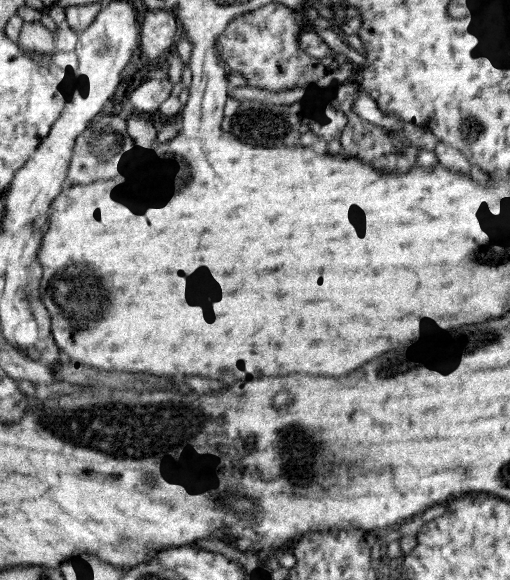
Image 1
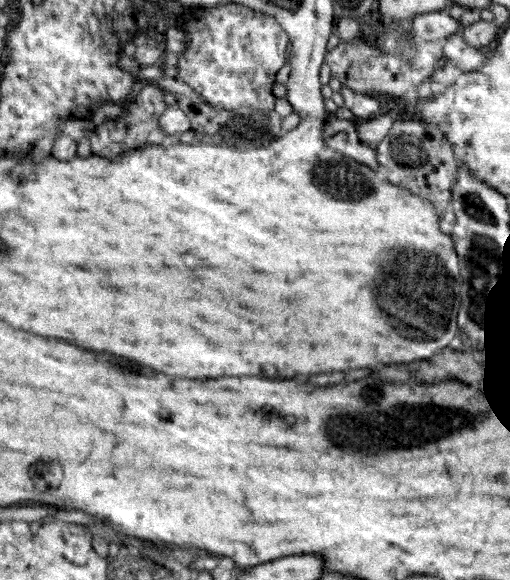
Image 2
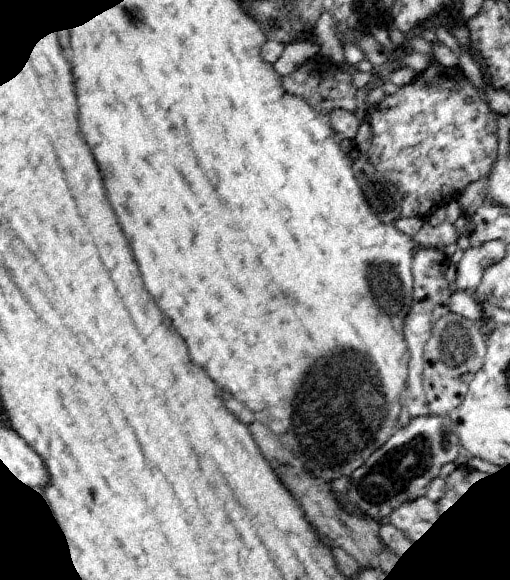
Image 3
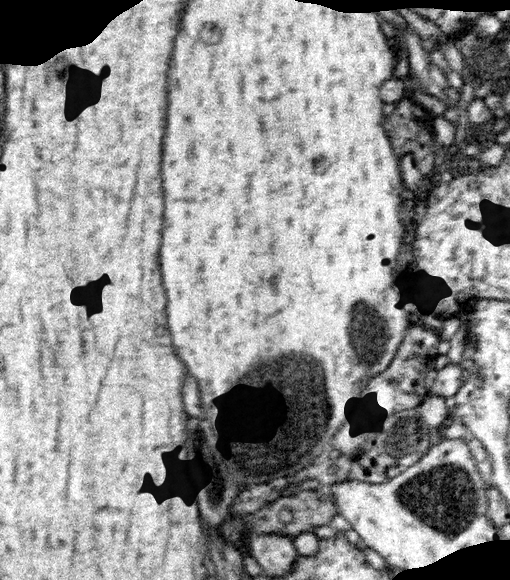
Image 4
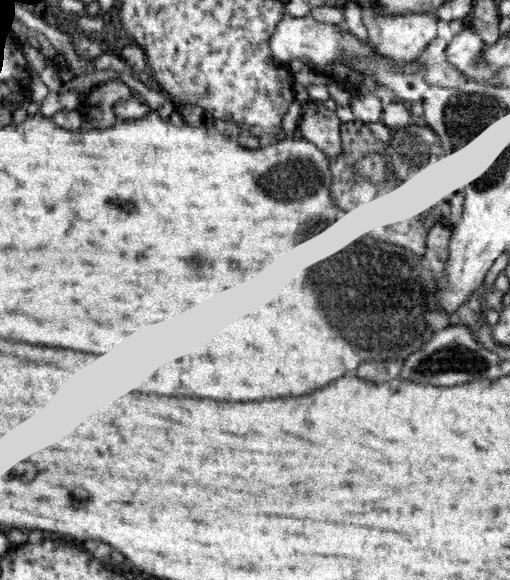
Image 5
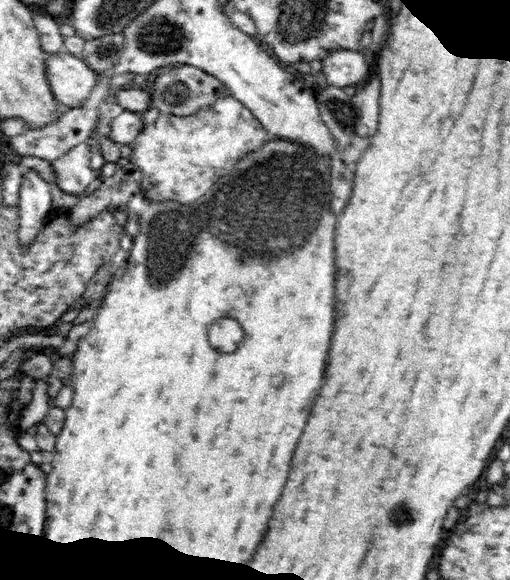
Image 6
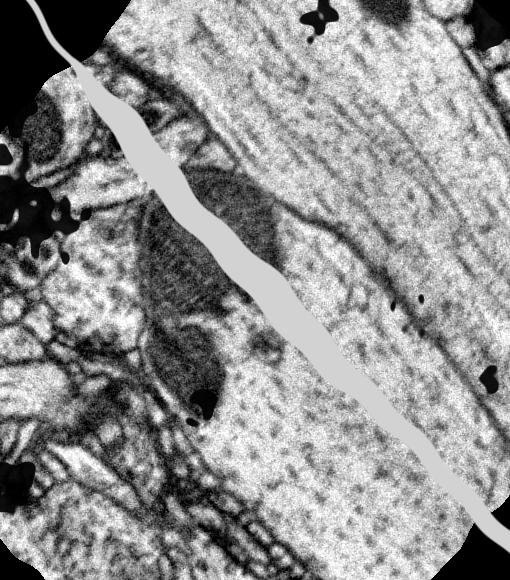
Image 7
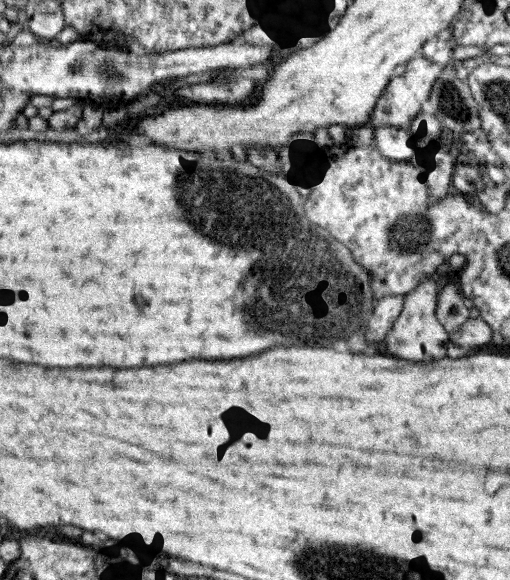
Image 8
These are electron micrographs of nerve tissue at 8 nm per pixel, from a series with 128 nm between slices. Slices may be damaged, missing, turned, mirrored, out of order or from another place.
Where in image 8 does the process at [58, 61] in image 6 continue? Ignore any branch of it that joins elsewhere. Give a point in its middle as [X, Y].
[401, 104]

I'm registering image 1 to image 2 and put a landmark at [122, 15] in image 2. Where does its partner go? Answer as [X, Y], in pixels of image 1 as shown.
[387, 15]

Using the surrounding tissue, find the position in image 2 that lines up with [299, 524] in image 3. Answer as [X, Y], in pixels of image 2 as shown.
[473, 386]

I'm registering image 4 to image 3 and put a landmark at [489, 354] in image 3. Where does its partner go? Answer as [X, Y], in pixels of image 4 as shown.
[430, 458]

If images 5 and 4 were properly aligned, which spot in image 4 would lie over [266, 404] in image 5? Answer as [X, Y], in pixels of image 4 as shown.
[161, 296]

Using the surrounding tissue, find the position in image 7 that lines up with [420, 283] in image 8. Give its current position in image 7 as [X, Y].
[120, 190]

